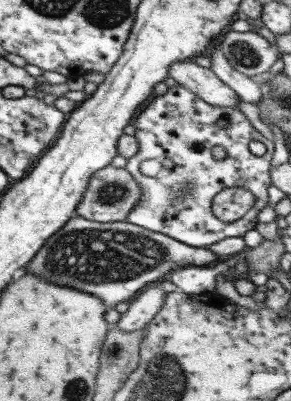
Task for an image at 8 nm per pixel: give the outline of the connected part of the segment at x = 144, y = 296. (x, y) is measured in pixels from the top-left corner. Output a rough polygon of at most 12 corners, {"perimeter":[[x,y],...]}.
{"perimeter":[[159,285],[146,288],[130,301],[115,328],[143,328],[163,305]]}

